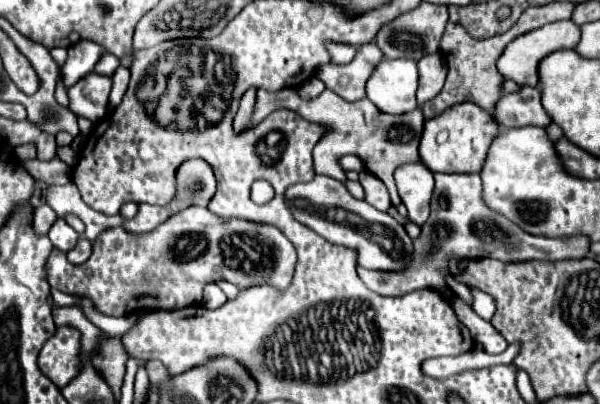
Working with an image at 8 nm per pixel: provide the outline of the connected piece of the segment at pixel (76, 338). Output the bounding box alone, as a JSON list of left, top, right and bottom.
[37,327,83,388]

